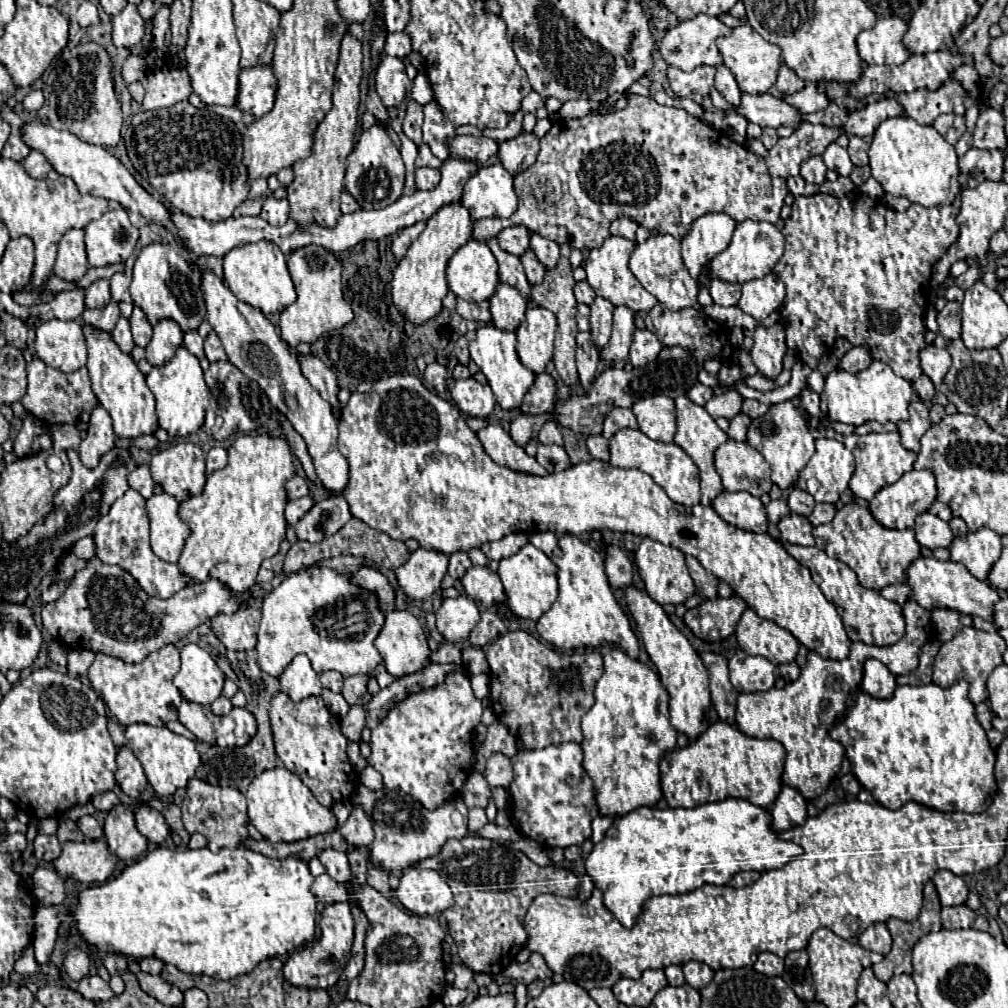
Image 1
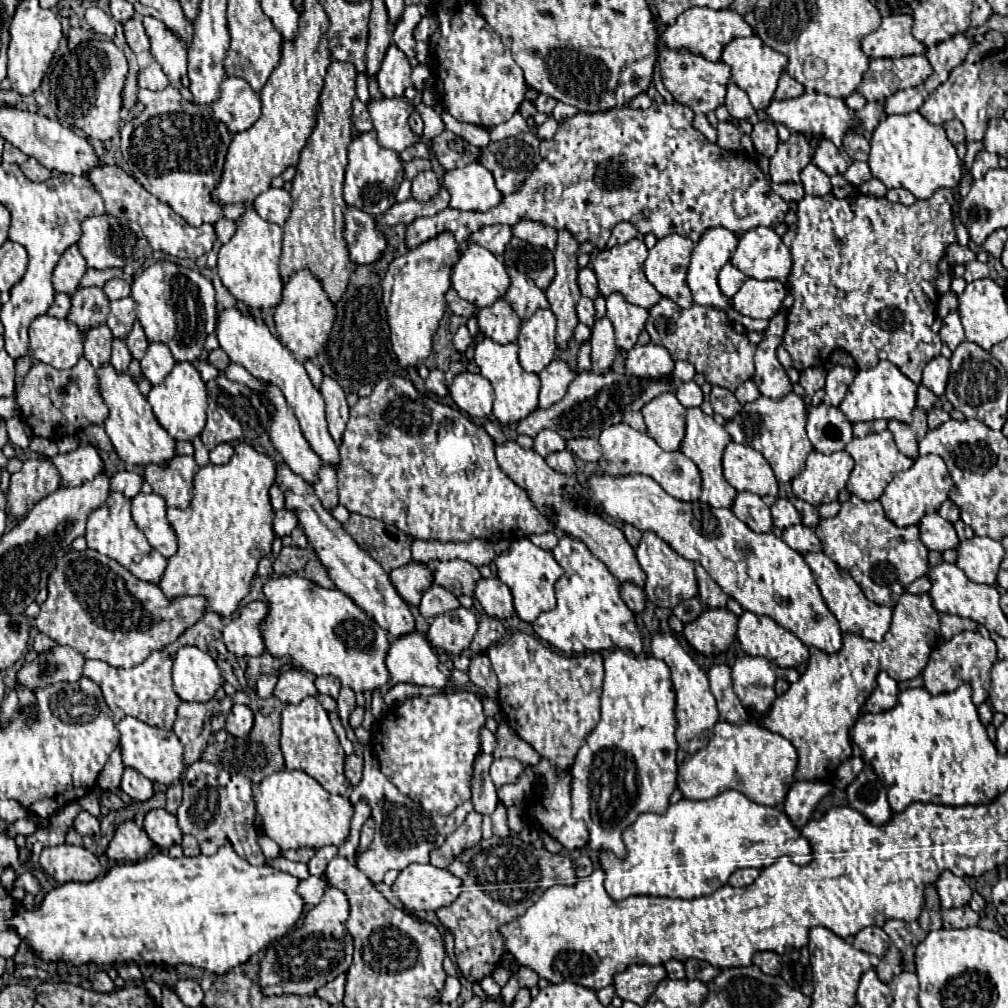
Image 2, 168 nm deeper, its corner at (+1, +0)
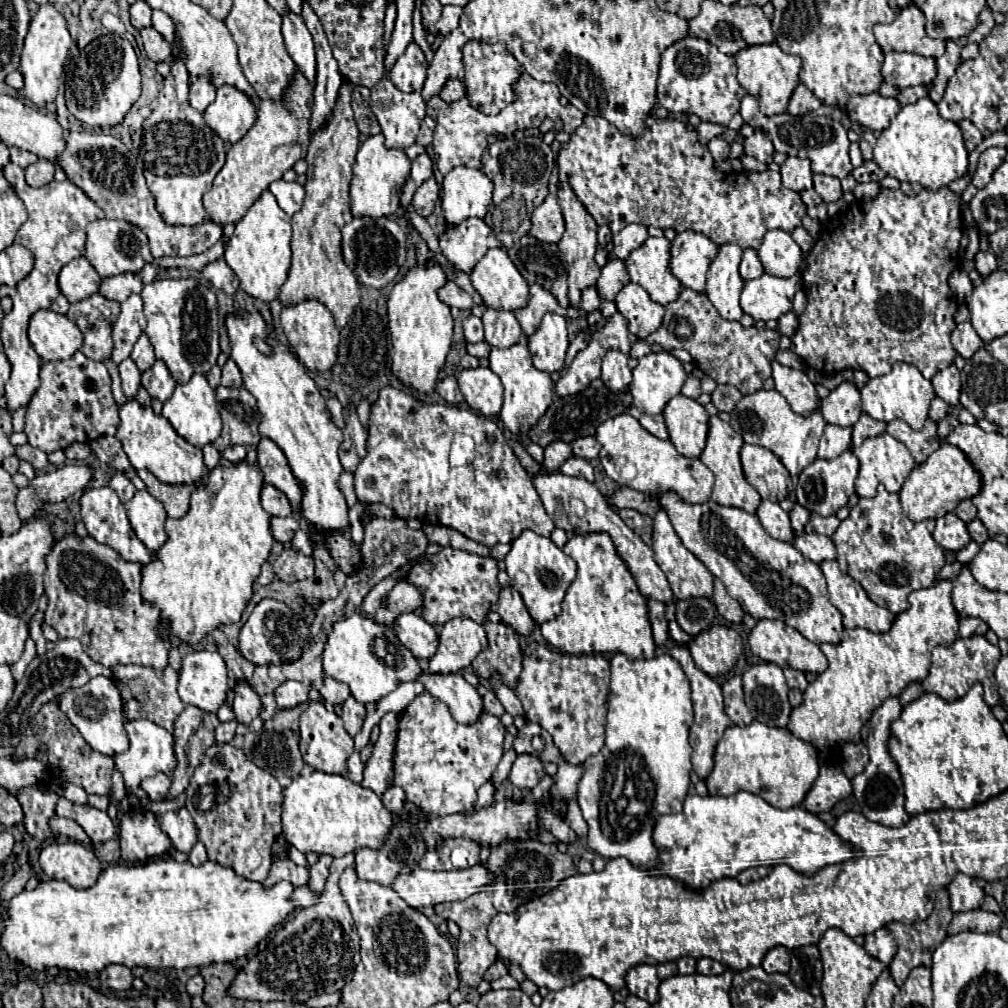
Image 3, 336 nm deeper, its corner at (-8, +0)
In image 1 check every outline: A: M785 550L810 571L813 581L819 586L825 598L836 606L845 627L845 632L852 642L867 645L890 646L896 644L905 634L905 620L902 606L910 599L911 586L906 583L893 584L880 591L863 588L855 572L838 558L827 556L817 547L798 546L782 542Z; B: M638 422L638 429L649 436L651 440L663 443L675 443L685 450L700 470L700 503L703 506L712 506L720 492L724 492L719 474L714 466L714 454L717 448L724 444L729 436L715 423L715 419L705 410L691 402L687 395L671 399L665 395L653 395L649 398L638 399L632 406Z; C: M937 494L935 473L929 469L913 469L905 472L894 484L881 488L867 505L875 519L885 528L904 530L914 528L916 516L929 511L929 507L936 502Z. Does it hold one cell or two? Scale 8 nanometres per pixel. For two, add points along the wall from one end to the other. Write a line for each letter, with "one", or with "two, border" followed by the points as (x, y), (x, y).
A: two, border (879, 592), (887, 599), (895, 601), (901, 607)
B: two, border (674, 399), (676, 428), (673, 434), (673, 442)
C: one

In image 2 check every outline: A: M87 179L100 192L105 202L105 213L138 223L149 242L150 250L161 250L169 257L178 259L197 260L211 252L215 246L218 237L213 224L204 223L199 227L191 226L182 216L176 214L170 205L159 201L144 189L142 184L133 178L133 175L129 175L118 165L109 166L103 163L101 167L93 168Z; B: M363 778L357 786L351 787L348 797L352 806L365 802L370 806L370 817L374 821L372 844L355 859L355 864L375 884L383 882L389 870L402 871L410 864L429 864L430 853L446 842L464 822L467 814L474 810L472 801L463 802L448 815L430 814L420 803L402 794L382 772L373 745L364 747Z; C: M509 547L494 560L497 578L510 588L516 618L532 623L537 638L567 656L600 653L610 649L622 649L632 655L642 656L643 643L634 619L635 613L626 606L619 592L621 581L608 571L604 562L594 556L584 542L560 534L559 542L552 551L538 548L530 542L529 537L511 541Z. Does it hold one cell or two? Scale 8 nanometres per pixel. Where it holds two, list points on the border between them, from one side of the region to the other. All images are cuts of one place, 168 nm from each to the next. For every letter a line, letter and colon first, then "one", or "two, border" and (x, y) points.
A: one
B: one
C: two, border (552, 551), (555, 561), (563, 570), (553, 585), (556, 605), (540, 613), (530, 622)

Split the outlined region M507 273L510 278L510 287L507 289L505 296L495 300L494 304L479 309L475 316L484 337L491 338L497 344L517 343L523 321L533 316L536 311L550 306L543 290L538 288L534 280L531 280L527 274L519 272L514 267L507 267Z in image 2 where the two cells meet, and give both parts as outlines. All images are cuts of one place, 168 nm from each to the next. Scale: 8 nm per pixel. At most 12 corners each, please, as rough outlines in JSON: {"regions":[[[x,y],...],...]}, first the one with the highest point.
{"regions":[[[507,267],[503,298],[521,320],[550,304],[527,274]],[[506,299],[479,309],[484,337],[517,343],[523,320]]]}

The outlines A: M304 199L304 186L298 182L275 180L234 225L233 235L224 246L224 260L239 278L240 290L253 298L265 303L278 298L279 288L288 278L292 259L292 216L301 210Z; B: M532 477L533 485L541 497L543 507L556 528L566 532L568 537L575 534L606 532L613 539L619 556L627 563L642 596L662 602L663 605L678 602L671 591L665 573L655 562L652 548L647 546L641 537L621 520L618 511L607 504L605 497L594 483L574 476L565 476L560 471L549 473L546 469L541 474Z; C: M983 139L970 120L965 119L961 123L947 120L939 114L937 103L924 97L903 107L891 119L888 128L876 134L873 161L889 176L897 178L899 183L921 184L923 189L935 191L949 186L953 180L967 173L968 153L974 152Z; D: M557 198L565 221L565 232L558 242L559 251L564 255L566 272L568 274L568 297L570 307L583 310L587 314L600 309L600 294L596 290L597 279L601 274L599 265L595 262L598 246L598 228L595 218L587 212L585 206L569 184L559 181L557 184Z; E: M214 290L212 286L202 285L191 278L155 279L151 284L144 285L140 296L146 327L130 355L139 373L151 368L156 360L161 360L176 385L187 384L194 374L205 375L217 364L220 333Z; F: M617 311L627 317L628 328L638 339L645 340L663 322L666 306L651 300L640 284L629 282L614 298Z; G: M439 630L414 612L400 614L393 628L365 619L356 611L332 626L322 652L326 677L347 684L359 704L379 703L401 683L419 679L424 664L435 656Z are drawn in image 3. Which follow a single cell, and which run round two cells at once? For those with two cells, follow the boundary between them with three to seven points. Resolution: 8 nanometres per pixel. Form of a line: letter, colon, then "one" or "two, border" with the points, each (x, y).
A: two, border (268, 189), (276, 202), (291, 217)
B: one
C: two, border (958, 123), (964, 147), (968, 152)
D: two, border (595, 287), (588, 286), (580, 292), (578, 308)
E: two, border (144, 332), (151, 346), (156, 359)
F: one
G: two, border (393, 628), (396, 637), (423, 662)

